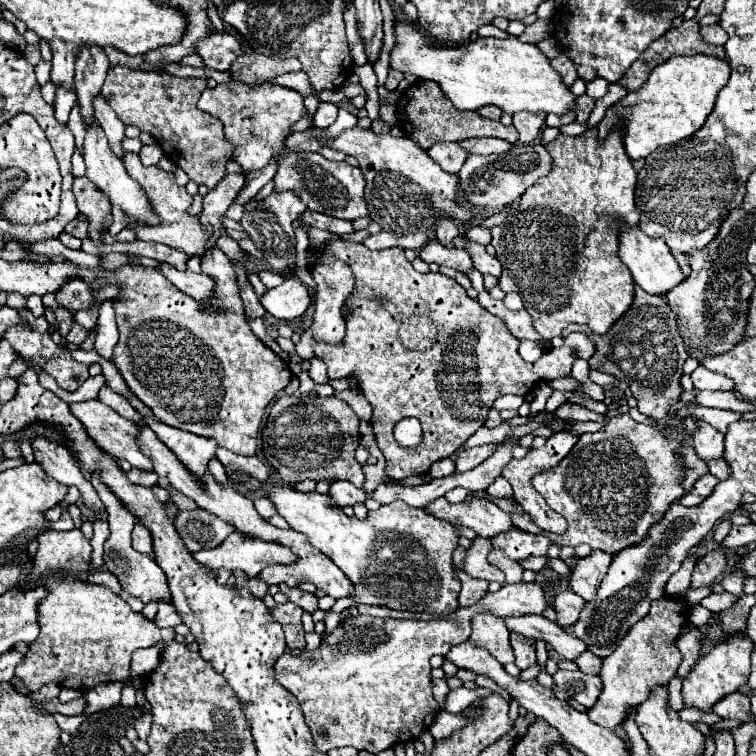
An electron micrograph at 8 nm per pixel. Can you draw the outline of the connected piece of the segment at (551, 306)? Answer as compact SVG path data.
M588 129L578 137L558 135L546 149L554 159L552 171L524 191L520 209L512 211L504 225L492 227L492 247L496 249L498 261L502 261L498 287L504 293L516 291L522 297L524 309L530 313L534 329L542 339L560 335L568 323L584 323L592 333L604 335L634 301L634 281L618 257L618 245L620 225L636 227L640 221L634 203L636 171L632 169L632 159L622 149L618 131L608 133L602 145L596 141L596 129Z

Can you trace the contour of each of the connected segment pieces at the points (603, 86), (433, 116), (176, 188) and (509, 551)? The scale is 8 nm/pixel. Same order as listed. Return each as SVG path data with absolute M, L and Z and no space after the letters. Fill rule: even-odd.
M596 77L586 85L586 95L590 95L592 99L600 99L606 91L608 91L608 81L604 77Z
M418 79L418 83L402 91L396 103L396 115L398 115L398 125L400 129L404 129L406 137L418 141L424 149L430 149L432 145L444 141L462 141L462 137L476 137L476 133L484 133L484 137L500 137L510 143L518 141L518 133L514 127L504 127L500 121L492 121L478 115L478 111L456 109L452 101L442 93L440 85L428 79Z
M126 139L124 141L124 149L126 151L132 151L132 153L126 153L124 157L124 167L126 171L130 173L130 177L134 181L138 181L142 185L142 189L146 191L154 211L158 213L160 217L160 225L158 227L144 227L144 225L136 225L136 237L142 239L142 241L156 241L156 243L162 243L162 245L168 245L172 249L178 249L178 251L184 251L188 257L204 257L204 253L208 251L206 245L208 245L208 239L214 231L214 227L210 225L202 225L200 223L200 217L198 215L190 215L188 209L192 205L192 195L186 193L184 187L180 187L176 181L174 181L174 175L168 173L168 171L162 171L160 167L144 167L140 163L140 157L136 153L140 153L142 149L142 141L140 139Z
M514 529L514 531L506 531L502 535L492 537L490 545L492 545L490 551L500 551L514 561L522 561L532 555L546 555L552 541L548 541L542 535L530 535L530 533Z

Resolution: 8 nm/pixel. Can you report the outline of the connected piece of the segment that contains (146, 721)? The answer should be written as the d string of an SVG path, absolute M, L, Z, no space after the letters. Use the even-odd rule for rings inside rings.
M144 713L143 716L135 721L135 729L138 734L138 738L141 740L147 740L150 734L152 723L152 716L150 713Z

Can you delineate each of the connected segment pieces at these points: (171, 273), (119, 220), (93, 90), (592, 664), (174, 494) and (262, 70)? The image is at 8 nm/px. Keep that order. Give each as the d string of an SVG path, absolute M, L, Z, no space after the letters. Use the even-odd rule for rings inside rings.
M160 265L160 271L184 293L188 293L190 297L194 297L196 301L208 301L208 299L216 299L216 283L210 281L210 277L206 277L204 273L192 273L192 271L186 271L186 273L180 273L180 271L174 271L172 265Z
M112 206L111 214L113 216L113 223L111 224L108 233L116 236L122 229L126 227L126 215L120 207Z
M100 47L80 49L76 59L74 89L78 93L78 107L86 125L92 125L94 121L94 97L100 93L108 69L108 57Z
M584 651L576 657L576 665L580 667L580 671L586 671L586 673L592 673L592 675L598 675L600 673L600 667L602 667L602 661L592 655L590 651Z
M169 485L166 490L180 511L195 510L198 508L192 499L186 497L185 495L182 495L182 493L176 491L176 489L174 489L171 485Z
M256 51L244 53L230 67L234 79L248 83L248 85L258 85L258 83L262 85L264 81L268 81L272 77L278 77L278 75L290 73L290 71L300 71L300 69L302 69L302 65L294 57L292 59L272 59L272 57L256 53Z

